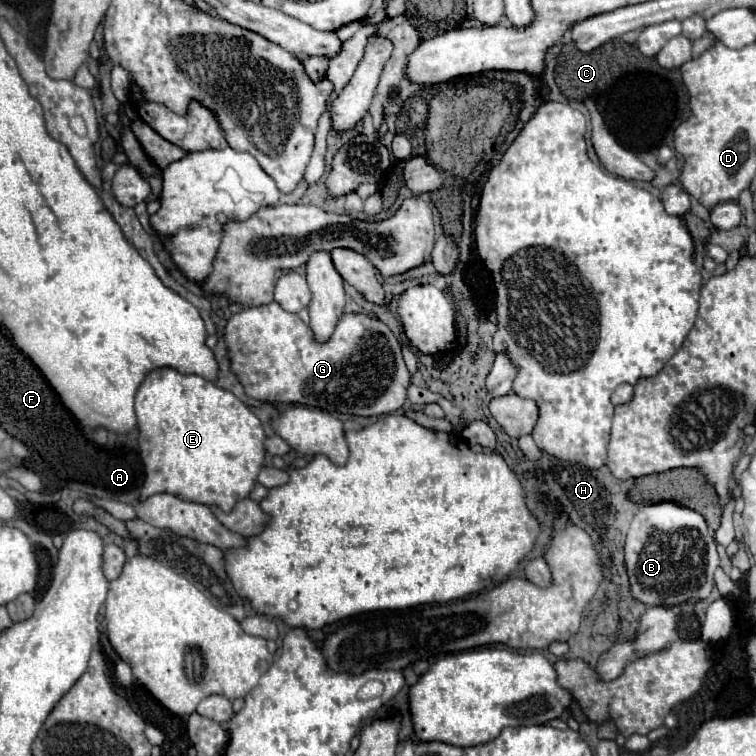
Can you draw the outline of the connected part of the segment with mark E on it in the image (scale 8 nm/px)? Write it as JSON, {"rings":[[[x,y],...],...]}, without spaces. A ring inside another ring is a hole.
{"rings":[[[155,369],[141,383],[135,397],[135,413],[139,423],[141,459],[145,465],[145,483],[141,499],[155,493],[169,493],[183,501],[215,505],[225,513],[249,497],[257,485],[257,475],[265,463],[265,431],[257,415],[239,401],[231,391],[225,391],[199,375],[181,375],[175,369]]]}

